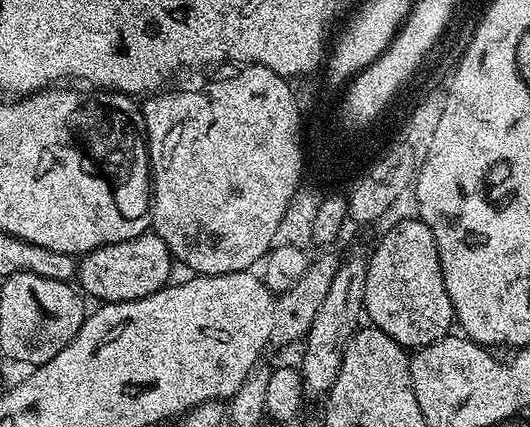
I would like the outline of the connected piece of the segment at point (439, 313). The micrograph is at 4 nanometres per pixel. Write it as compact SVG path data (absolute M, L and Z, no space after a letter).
M420 217L401 219L368 256L364 314L368 322L406 349L439 341L455 327L447 285L443 281L435 237Z

